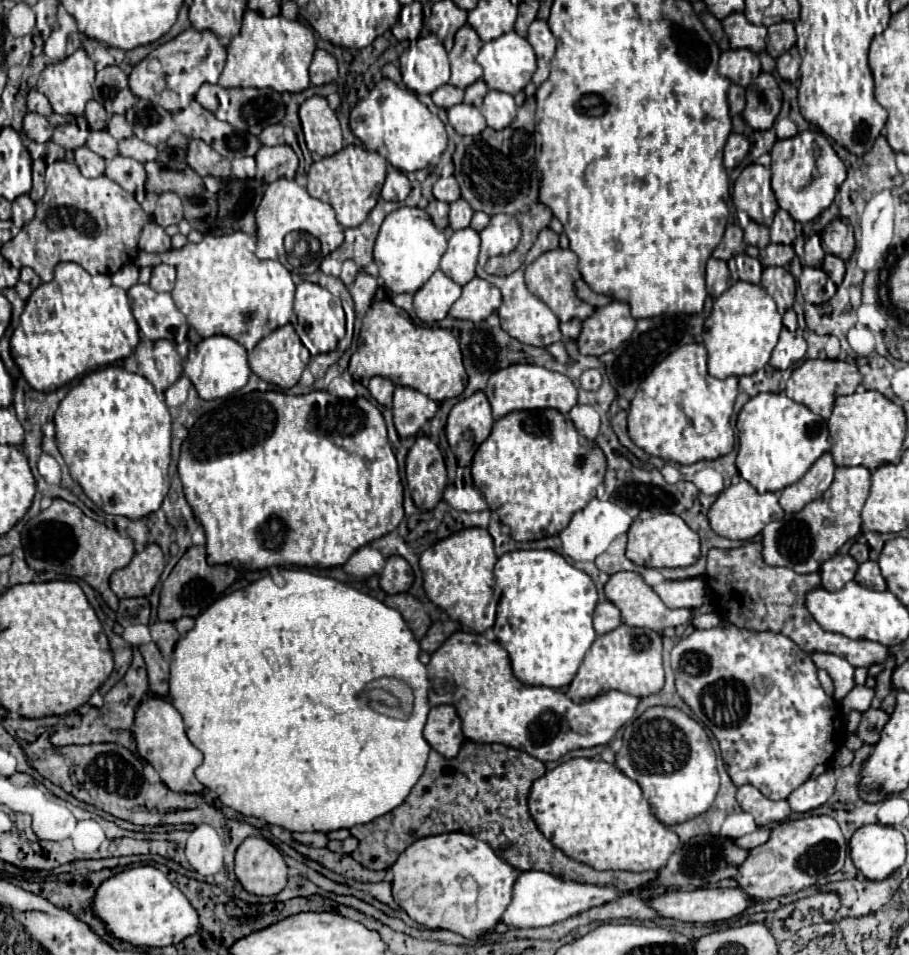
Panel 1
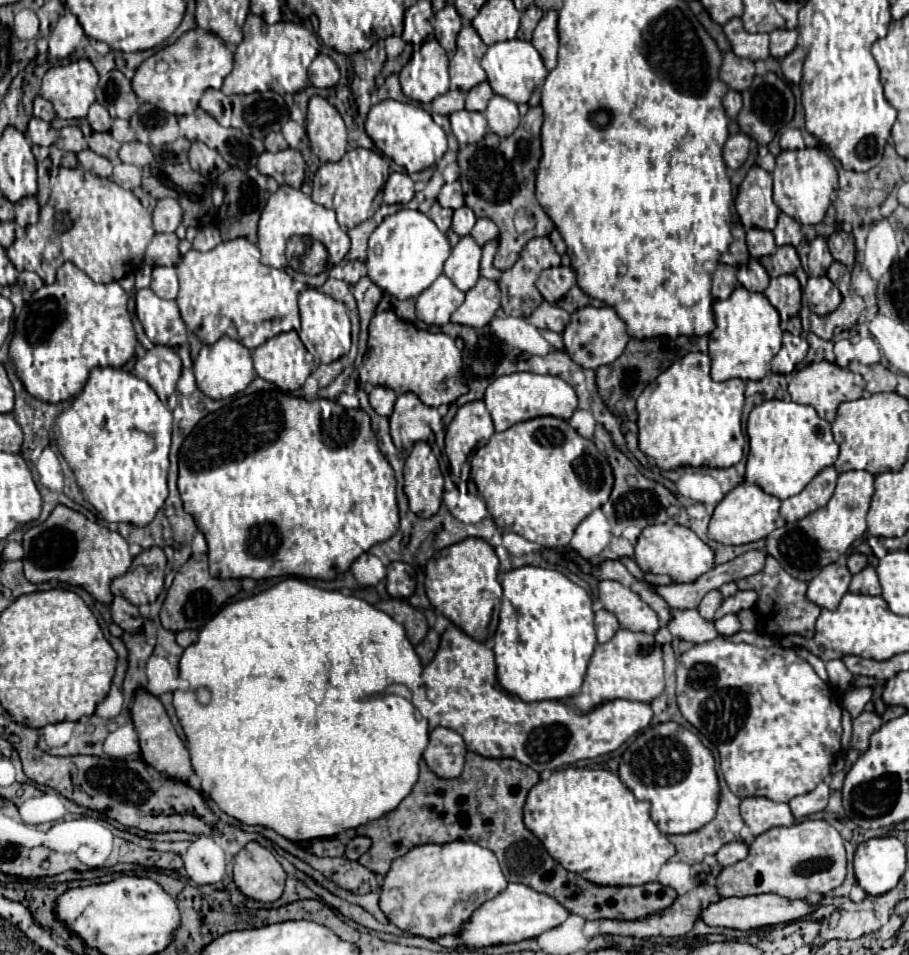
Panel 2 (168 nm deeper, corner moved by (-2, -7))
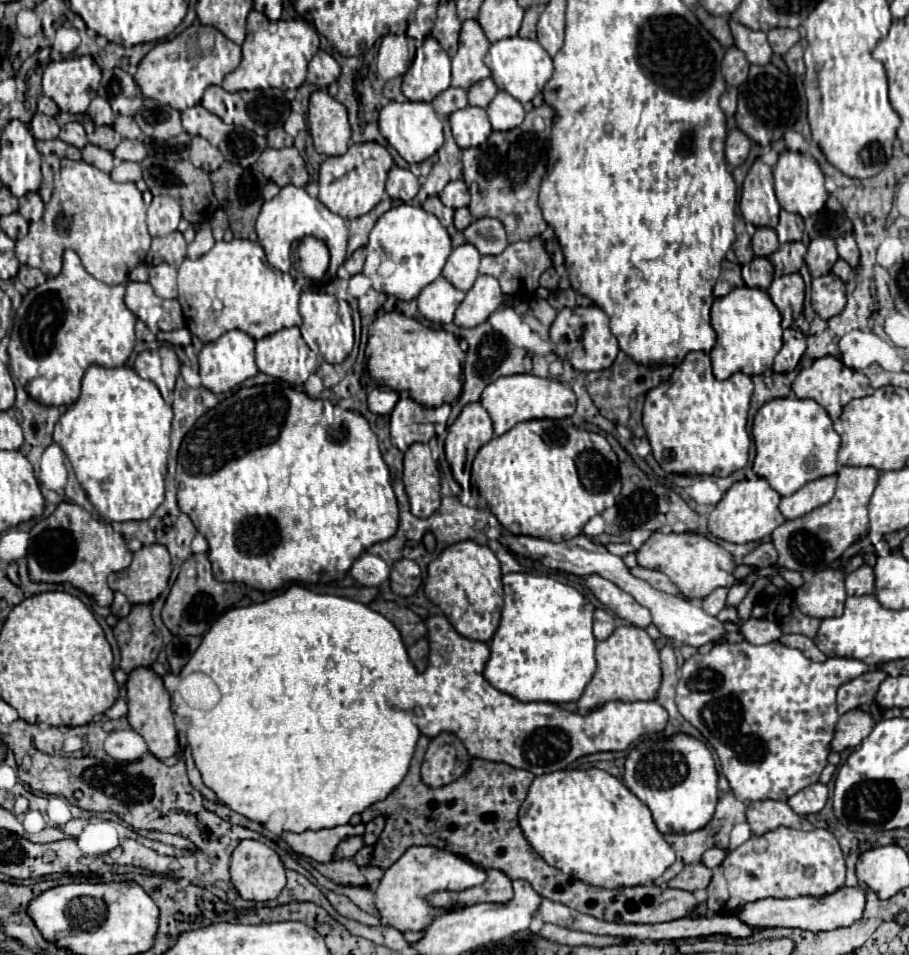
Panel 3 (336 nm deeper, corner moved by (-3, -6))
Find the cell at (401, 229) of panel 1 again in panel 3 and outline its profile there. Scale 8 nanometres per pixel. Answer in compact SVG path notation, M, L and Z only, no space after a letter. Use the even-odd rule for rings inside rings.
M398 205L386 211L370 233L364 275L370 277L374 289L394 295L400 301L410 301L442 273L450 251L450 235L432 213L422 207Z

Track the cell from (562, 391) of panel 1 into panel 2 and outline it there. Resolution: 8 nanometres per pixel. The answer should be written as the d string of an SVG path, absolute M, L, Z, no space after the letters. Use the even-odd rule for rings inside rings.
M515 372L493 380L485 390L483 402L495 422L495 432L503 432L517 422L531 420L537 416L555 416L569 420L571 414L577 410L577 394L573 386L569 386L557 376L539 376L531 372Z

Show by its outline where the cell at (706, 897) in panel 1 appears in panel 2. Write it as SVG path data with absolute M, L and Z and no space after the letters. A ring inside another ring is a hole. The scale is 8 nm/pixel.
M757 894L757 896L745 896L745 898L723 898L709 908L701 912L701 920L705 920L709 926L723 926L733 930L753 930L773 924L787 924L805 918L807 914L815 912L817 904L809 904L805 900L787 900L777 894Z

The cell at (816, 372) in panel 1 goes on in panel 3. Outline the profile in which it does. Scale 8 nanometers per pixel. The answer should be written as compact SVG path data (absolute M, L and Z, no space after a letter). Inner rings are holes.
M822 357L822 359L816 359L808 369L802 369L794 383L792 383L792 391L798 399L814 399L820 407L826 409L826 413L830 415L830 419L838 419L840 413L842 413L842 407L852 401L852 399L858 399L858 397L866 397L868 395L868 389L870 389L870 383L866 379L864 373L860 371L854 371L854 369L848 369L846 365L842 365L840 359L836 357Z

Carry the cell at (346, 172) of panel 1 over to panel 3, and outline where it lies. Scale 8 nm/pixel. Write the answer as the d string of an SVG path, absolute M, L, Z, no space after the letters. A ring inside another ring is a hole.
M358 143L352 145L340 157L328 157L320 165L318 199L336 215L344 219L358 219L374 209L380 201L386 198L385 185L388 171L393 167L394 161L386 147L378 143Z

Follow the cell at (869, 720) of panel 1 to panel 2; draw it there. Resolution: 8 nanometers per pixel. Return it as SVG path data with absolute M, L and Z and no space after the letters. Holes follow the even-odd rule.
M861 712L855 720L853 720L853 736L851 736L851 746L855 750L865 750L865 746L869 746L869 738L875 730L879 730L883 726L883 720L875 714L875 712Z

